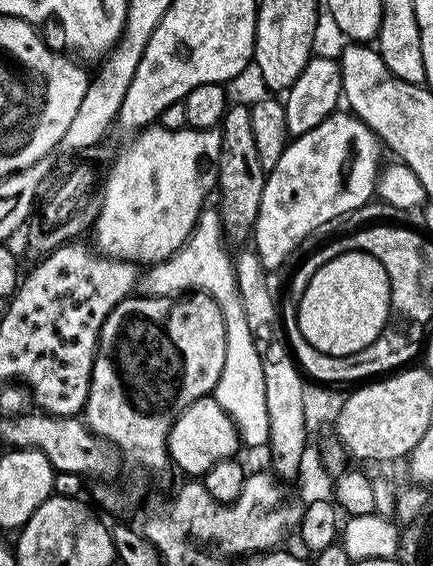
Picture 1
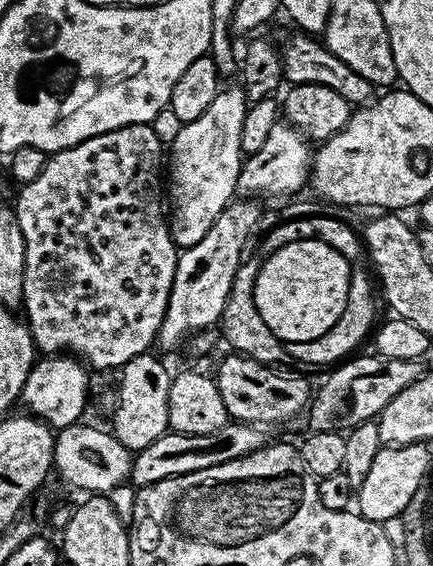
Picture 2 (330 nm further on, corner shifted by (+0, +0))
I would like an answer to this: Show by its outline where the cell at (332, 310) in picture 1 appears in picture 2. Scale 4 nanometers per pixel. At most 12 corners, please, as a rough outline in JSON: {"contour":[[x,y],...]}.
{"contour":[[295,240],[263,257],[252,293],[285,345],[338,324],[352,267]]}

